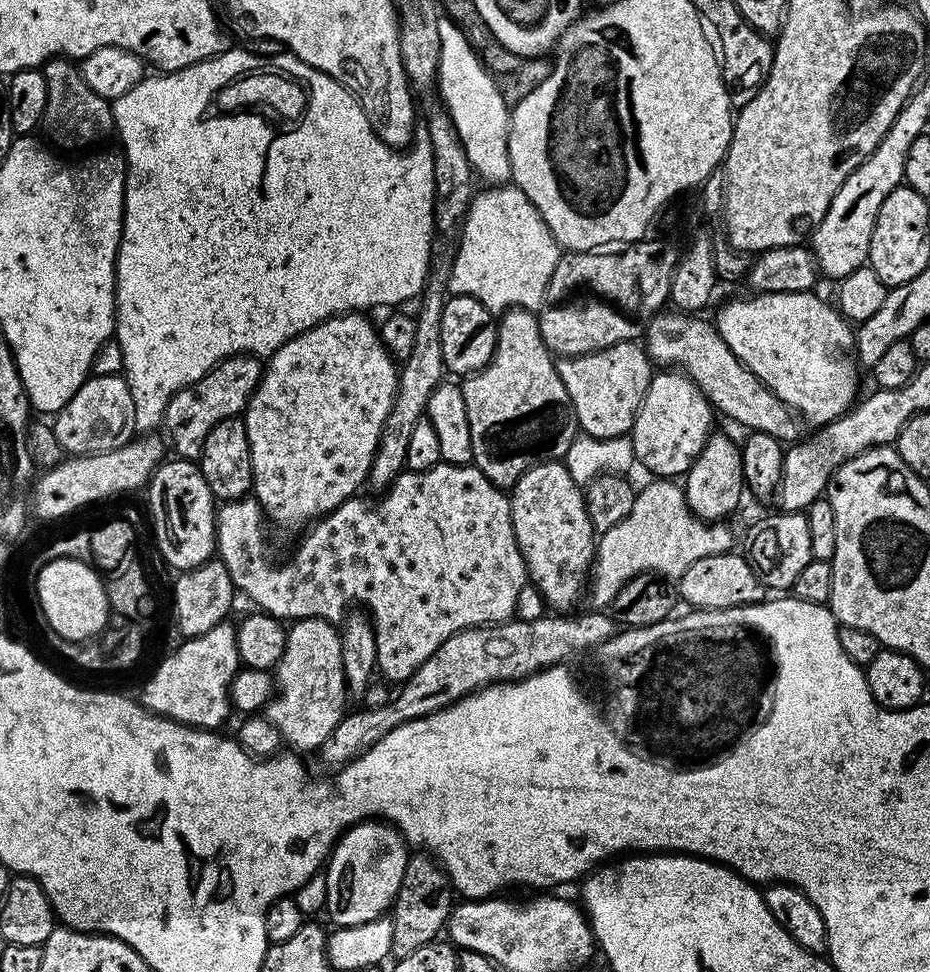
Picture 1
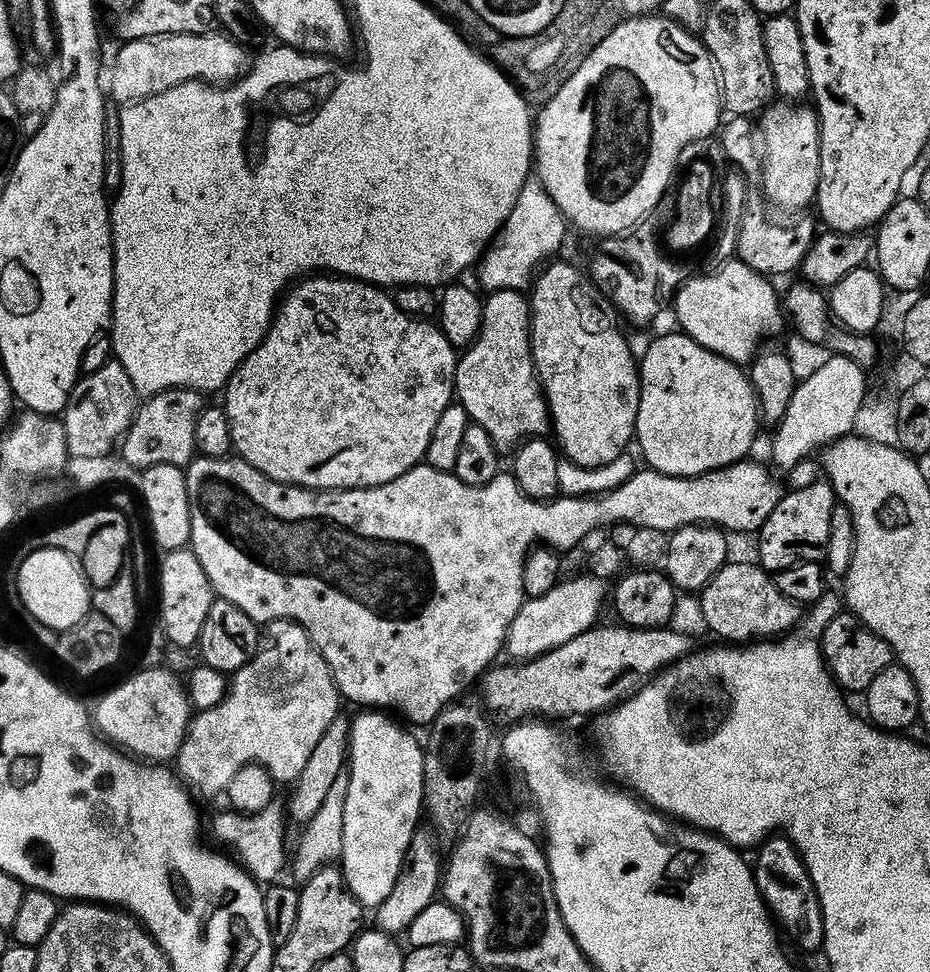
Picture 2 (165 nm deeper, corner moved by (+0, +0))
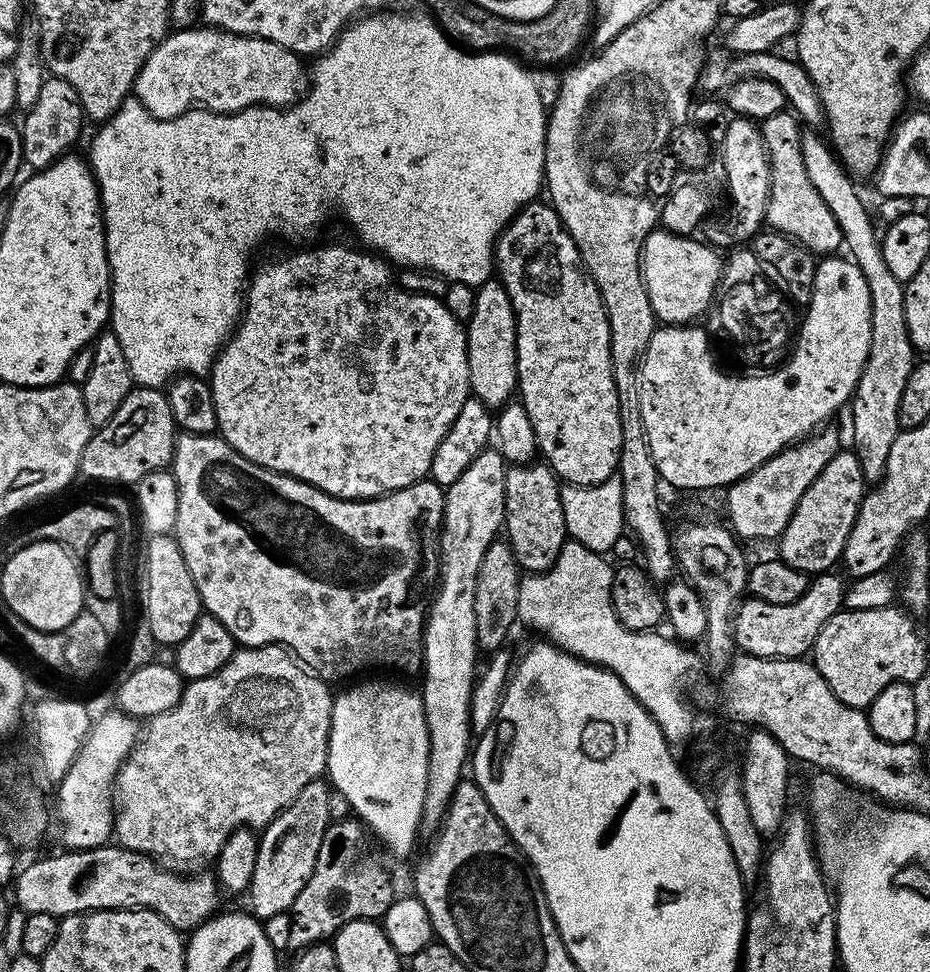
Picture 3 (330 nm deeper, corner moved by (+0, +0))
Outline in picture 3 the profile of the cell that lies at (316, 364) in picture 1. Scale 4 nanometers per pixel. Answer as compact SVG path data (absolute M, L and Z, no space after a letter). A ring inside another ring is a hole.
M324 244L321 248L304 248L301 252L292 252L289 256L284 256L281 260L276 260L273 264L268 264L260 273L251 277L250 283L246 288L244 298L244 307L241 311L239 321L232 333L228 337L223 348L216 354L216 361L212 364L210 373L210 383L212 393L214 394L214 410L218 410L218 432L219 435L232 447L238 450L250 462L254 462L263 468L269 468L271 472L281 472L284 476L292 476L295 480L306 482L318 490L322 490L331 496L337 496L343 500L373 500L379 496L385 496L391 492L402 490L411 484L417 484L418 481L425 479L430 473L430 462L434 458L434 450L438 450L438 442L450 430L454 418L458 418L458 410L462 410L462 402L470 399L470 366L468 365L468 333L465 325L446 310L443 299L438 296L423 296L408 292L405 288L400 287L397 277L392 276L393 269L389 261L383 256L377 256L368 250L361 250L359 247L347 248L344 244Z

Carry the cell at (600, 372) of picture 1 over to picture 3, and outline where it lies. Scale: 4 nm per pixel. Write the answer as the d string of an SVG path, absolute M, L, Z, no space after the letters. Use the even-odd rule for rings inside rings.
M533 202L525 204L512 220L505 225L503 232L496 237L494 245L494 268L498 279L503 284L510 302L514 306L516 319L516 383L518 385L518 400L524 405L526 414L530 414L530 422L534 426L534 438L539 455L543 457L549 468L565 485L575 485L577 488L594 488L606 482L611 476L617 475L620 466L620 451L622 450L622 418L618 410L618 390L614 386L614 370L610 354L610 322L604 309L600 292L591 276L584 271L580 263L578 246L574 238L564 229L564 223L558 218L551 203Z

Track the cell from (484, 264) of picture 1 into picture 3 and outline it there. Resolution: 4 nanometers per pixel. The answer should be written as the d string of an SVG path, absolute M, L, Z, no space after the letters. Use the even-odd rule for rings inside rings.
M381 10L349 24L335 44L313 63L317 64L313 68L311 65L306 94L287 108L257 106L241 112L209 112L207 108L195 107L173 120L159 120L144 109L140 100L129 98L109 120L99 125L100 133L92 140L90 167L100 188L108 270L112 274L110 330L118 342L122 342L122 354L126 354L130 374L139 387L163 389L181 374L204 376L211 373L216 354L232 335L244 307L252 251L267 236L306 239L311 232L319 230L320 223L335 208L356 231L357 238L361 240L359 243L365 249L383 256L393 265L401 264L401 269L432 272L453 284L479 286L493 279L496 237L525 204L533 203L539 192L541 195L544 188L546 100L544 104L531 74L527 72L529 69L519 59L499 50L475 54L461 50L431 15L423 15L403 16L400 10Z

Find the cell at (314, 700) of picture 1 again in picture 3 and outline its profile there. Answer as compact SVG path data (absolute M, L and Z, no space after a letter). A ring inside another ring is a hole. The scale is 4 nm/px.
M267 644L261 648L237 647L236 653L230 658L230 662L226 662L226 666L222 666L222 670L218 670L206 678L187 681L184 693L180 695L178 703L166 714L151 717L145 723L148 724L145 728L143 725L136 745L124 760L120 772L116 776L114 804L118 811L114 816L114 836L119 847L159 858L172 866L200 864L203 860L215 861L222 846L230 838L230 834L237 832L239 828L263 830L280 811L286 806L290 806L290 802L294 802L294 798L298 798L298 794L302 794L302 786L319 780L325 775L328 766L328 735L332 729L332 702L334 699L334 692L328 688L331 687L325 681L309 672L288 649L281 648L278 644Z

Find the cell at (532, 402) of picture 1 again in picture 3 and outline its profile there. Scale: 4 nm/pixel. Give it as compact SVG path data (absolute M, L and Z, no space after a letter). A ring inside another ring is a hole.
M493 278L477 287L474 314L466 322L470 392L489 410L499 410L517 395L516 319L514 306L499 279Z

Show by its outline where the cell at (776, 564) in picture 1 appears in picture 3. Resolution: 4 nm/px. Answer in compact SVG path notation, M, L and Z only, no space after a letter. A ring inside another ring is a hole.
M852 450L837 452L830 462L826 462L822 474L810 482L806 494L798 498L798 506L794 506L794 514L790 514L790 522L786 522L786 530L778 537L779 559L794 566L794 570L809 574L829 571L832 563L835 560L837 563L844 555L846 538L850 538L850 530L854 530L865 495L866 483L859 458Z

